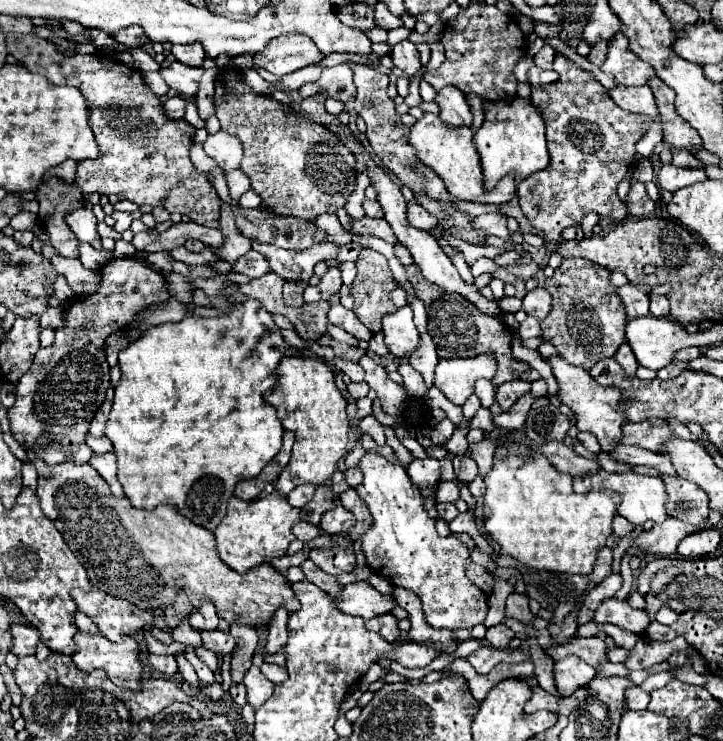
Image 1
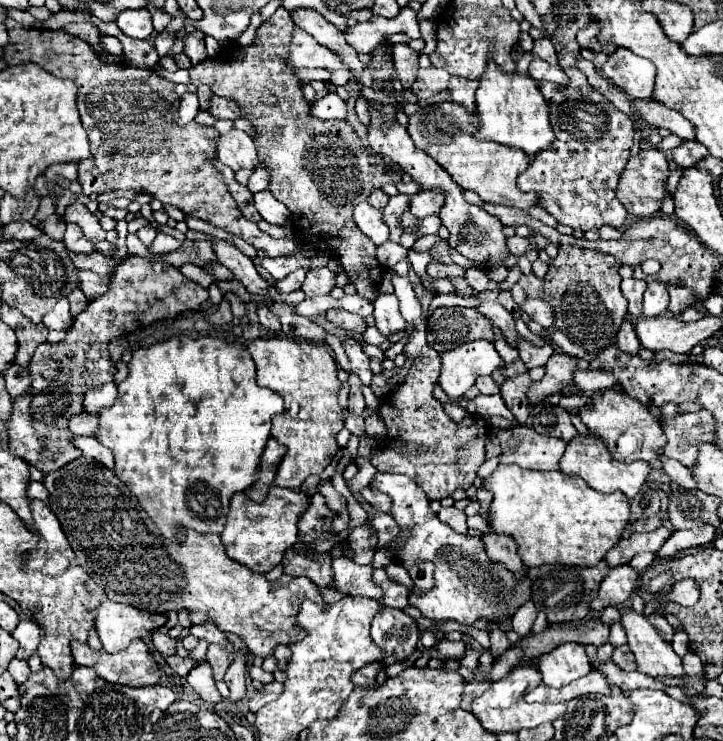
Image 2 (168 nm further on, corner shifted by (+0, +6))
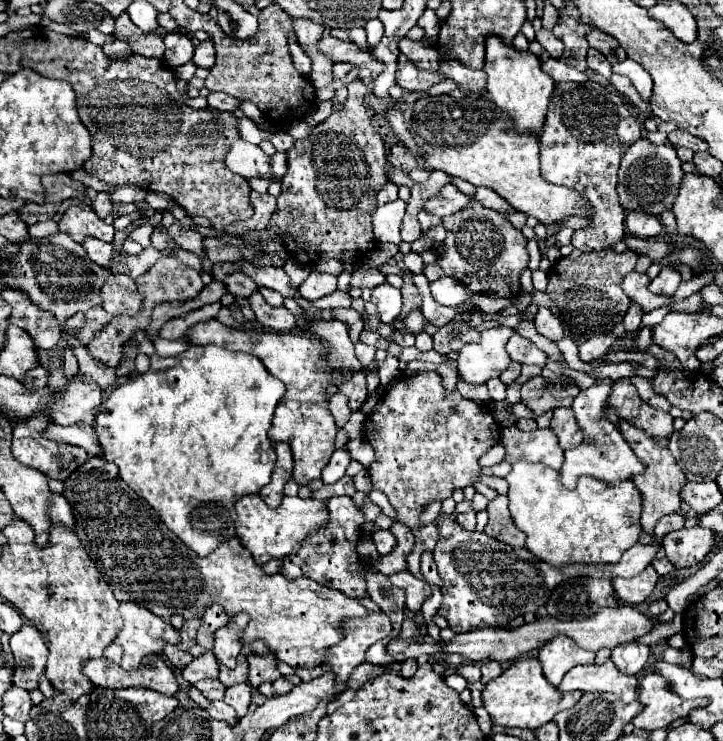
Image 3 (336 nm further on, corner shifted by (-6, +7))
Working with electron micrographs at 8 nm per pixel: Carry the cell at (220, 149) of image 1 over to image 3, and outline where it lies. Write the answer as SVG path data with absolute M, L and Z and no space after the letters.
M234 141L232 149L224 157L224 163L230 171L252 179L252 177L262 177L262 179L272 179L272 169L270 169L270 157L258 147L248 141Z

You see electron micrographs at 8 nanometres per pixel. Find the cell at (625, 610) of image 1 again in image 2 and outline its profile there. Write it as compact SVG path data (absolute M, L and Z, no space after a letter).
M626 608L622 612L620 624L626 630L628 646L636 656L638 670L648 676L678 676L684 678L692 692L702 692L702 678L698 676L684 676L682 660L672 650L670 642L664 642L658 634L658 630L648 622L648 618L634 608Z

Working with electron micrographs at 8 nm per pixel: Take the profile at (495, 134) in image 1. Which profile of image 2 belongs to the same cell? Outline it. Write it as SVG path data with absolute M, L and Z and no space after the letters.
M494 62L488 64L490 66L480 78L480 86L476 90L476 114L480 118L480 128L474 136L502 146L520 148L528 156L536 156L554 140L552 126L548 122L548 104L538 90L538 82L530 76L506 74Z

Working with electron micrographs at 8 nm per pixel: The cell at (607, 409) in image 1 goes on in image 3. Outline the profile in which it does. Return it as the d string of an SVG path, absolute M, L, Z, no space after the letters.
M620 421L620 433L622 437L628 441L628 445L632 447L636 459L646 467L642 475L636 475L632 477L634 485L640 489L642 497L644 497L644 509L642 509L642 531L652 535L654 537L654 525L660 517L664 515L670 515L670 513L676 513L682 505L682 499L680 499L680 491L684 487L684 473L682 469L676 465L672 453L666 449L666 447L658 447L654 443L652 437L648 437L642 429L636 429L634 425L630 425L628 421Z

